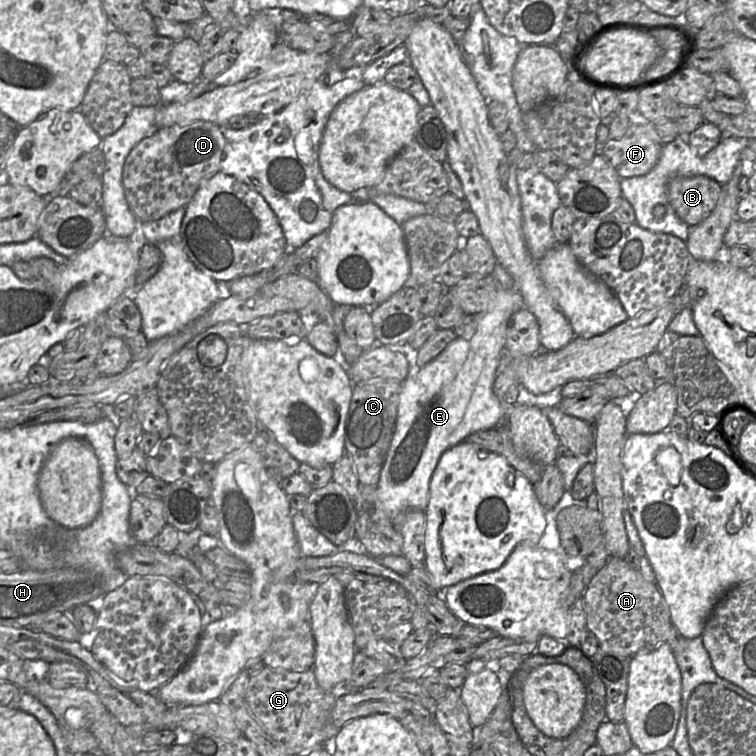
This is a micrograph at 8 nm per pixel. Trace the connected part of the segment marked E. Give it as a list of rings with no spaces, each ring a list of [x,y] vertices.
[[[497,283],[497,290],[487,308],[475,315],[476,330],[473,336],[468,340],[456,337],[436,358],[420,368],[415,376],[407,377],[402,383],[393,436],[375,486],[378,499],[391,518],[407,510],[425,510],[431,477],[447,449],[463,442],[475,432],[496,428],[505,421],[504,401],[500,401],[494,394],[493,383],[505,352],[509,319],[523,308],[523,297],[517,289],[504,290]]]

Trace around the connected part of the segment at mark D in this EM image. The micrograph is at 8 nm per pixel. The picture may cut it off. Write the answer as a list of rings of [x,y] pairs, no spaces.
[[[208,121],[162,127],[140,141],[129,153],[123,169],[128,205],[140,222],[158,220],[185,207],[201,185],[220,171],[226,140],[223,128]]]

